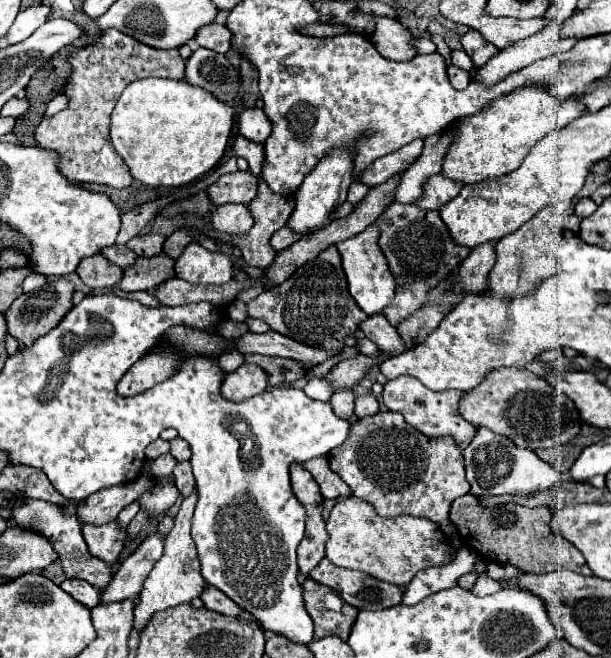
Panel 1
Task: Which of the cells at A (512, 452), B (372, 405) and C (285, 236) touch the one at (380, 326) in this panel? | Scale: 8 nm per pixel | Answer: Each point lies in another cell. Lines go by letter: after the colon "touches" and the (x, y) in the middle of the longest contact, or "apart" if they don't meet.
A: apart
B: apart
C: apart

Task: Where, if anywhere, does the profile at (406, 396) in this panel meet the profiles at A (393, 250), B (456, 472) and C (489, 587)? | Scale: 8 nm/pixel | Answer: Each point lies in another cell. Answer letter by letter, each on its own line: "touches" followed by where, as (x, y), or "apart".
A: apart
B: touches (422, 432)
C: apart

